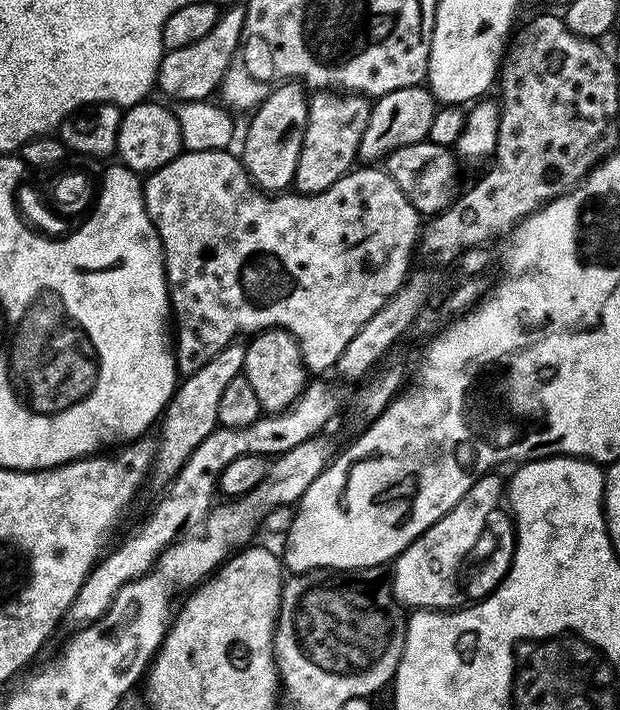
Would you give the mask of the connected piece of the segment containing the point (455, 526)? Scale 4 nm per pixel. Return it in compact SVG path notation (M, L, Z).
M496 474L481 476L452 507L451 515L434 522L424 535L403 548L390 568L390 583L396 601L408 610L455 609L461 603L460 571L468 564L469 578L476 579L480 552L496 567L492 572L493 581L503 580L512 565L512 555L516 553L514 525L502 507L505 496L503 479L500 481Z

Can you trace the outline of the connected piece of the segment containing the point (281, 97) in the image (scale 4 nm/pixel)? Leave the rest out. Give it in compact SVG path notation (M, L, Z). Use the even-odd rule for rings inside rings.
M285 82L276 85L270 95L251 113L252 121L244 132L242 159L248 177L260 191L280 194L293 187L302 150L304 127L308 121L309 99L309 93L299 83Z

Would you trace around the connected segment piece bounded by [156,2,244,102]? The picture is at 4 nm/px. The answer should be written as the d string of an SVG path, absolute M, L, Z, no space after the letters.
M238 2L233 8L224 8L214 30L190 46L178 46L178 50L167 50L160 60L160 69L156 75L159 91L164 91L172 102L202 100L207 101L219 89L222 78L234 58L238 38L242 38L244 25L244 4Z

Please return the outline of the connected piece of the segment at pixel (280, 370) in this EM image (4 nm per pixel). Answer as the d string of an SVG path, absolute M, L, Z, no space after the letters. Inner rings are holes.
M268 328L257 332L247 341L244 350L243 376L258 393L258 402L265 413L283 412L304 393L310 373L304 366L300 347L289 332L281 328Z

